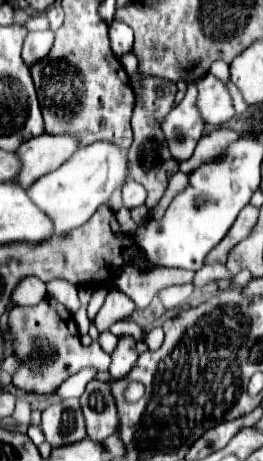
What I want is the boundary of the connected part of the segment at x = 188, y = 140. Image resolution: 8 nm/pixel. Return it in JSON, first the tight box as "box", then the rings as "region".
{"box":[162,85,204,161],"region":[[[188,85],[186,97],[176,107],[172,107],[172,111],[162,121],[162,131],[168,149],[172,151],[172,157],[178,161],[184,161],[192,155],[204,131],[204,121],[194,105],[196,93],[196,85]]]}

